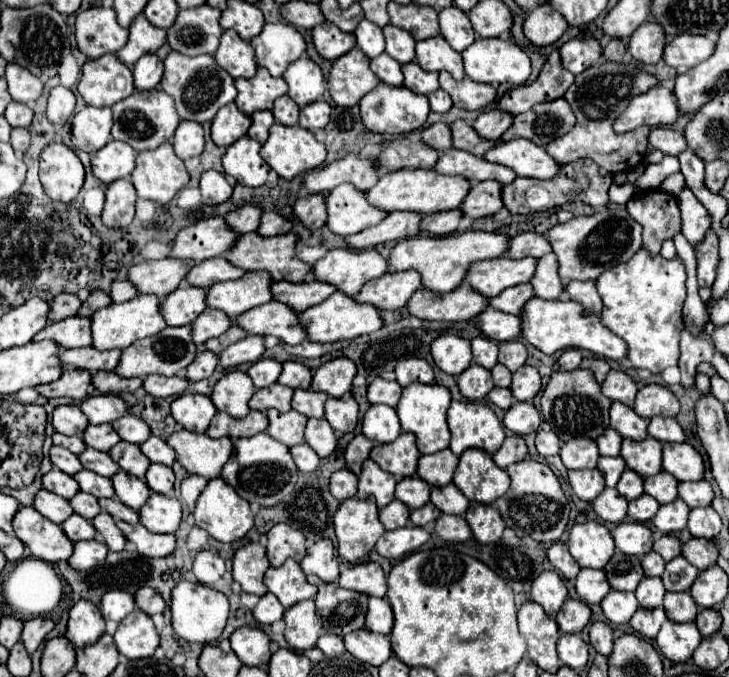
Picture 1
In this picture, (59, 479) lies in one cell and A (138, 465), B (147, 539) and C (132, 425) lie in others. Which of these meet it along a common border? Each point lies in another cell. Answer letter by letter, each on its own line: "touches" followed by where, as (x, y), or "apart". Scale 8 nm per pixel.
A: apart
B: apart
C: apart

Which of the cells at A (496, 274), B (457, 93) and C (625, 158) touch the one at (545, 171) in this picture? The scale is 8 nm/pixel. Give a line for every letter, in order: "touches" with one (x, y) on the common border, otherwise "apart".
A: apart
B: apart
C: touches (552, 156)

